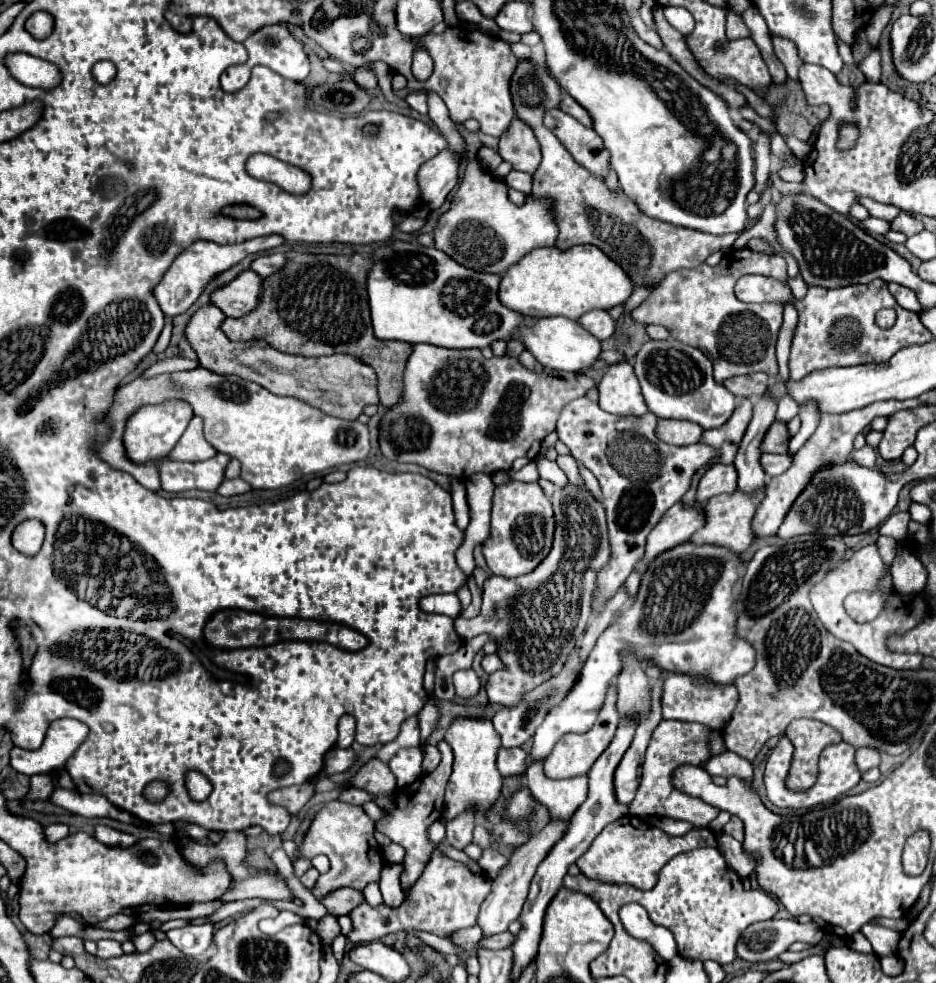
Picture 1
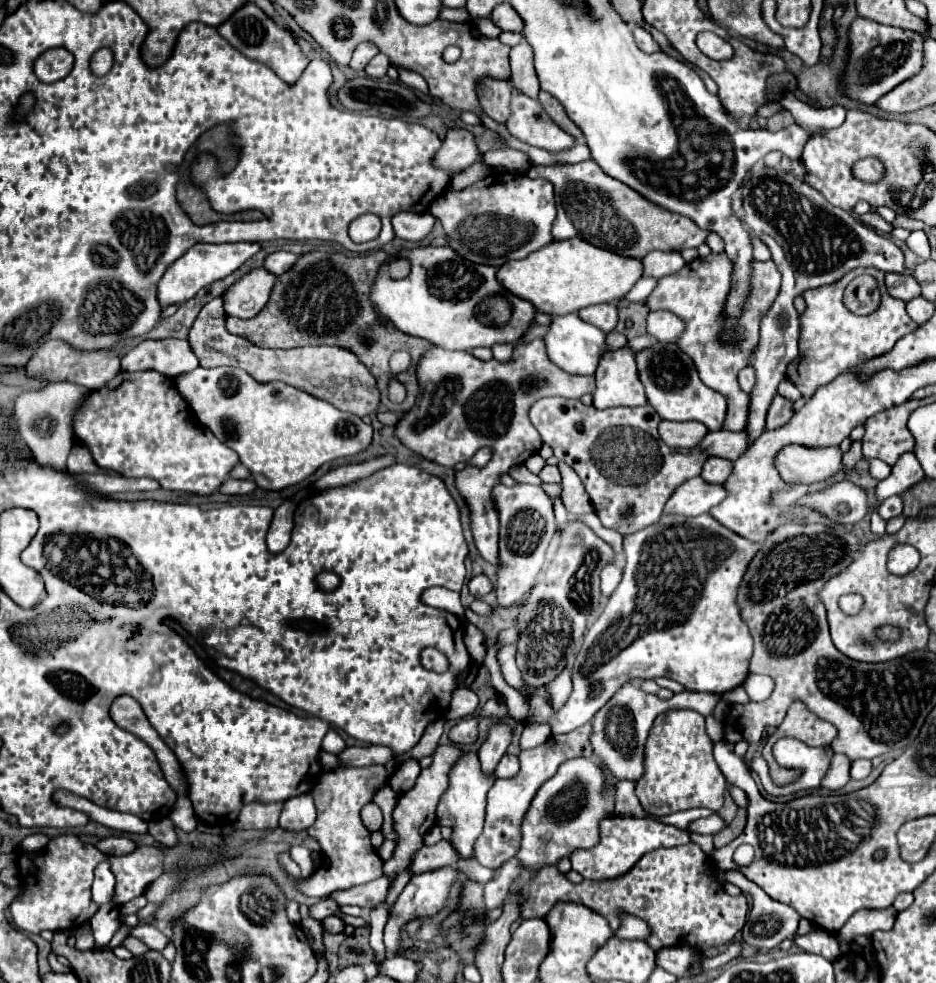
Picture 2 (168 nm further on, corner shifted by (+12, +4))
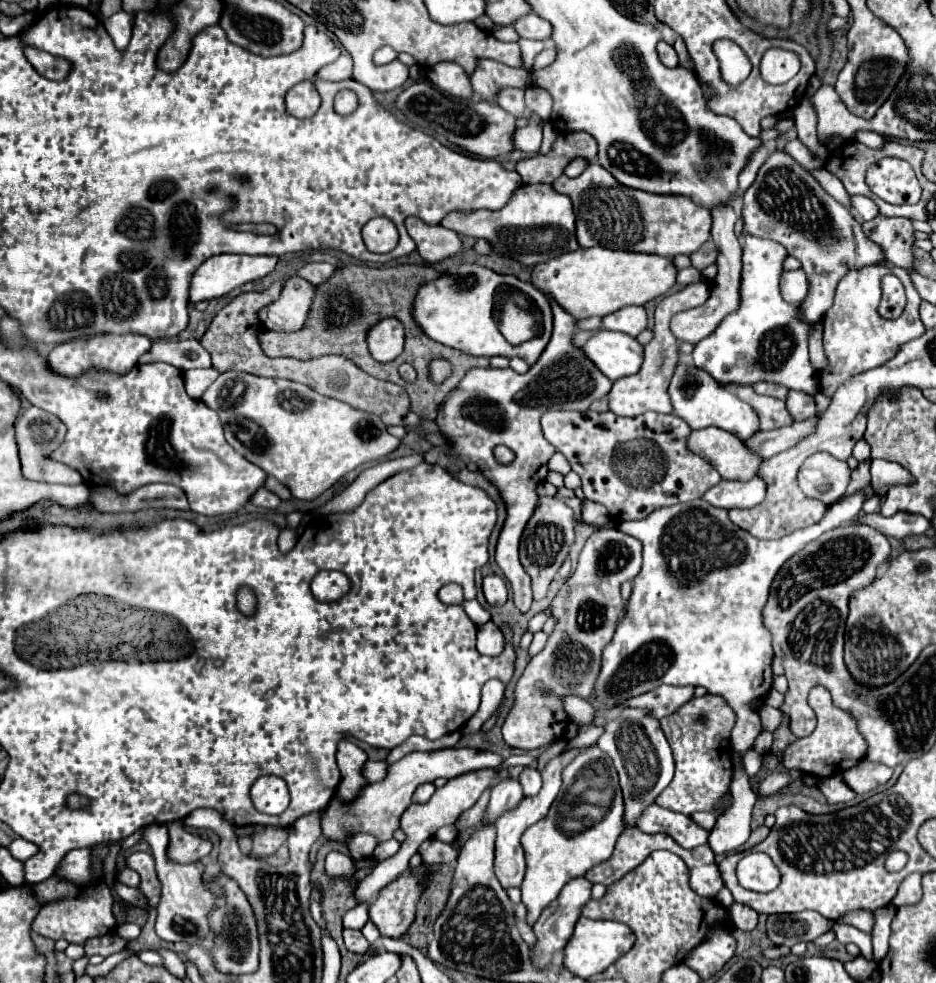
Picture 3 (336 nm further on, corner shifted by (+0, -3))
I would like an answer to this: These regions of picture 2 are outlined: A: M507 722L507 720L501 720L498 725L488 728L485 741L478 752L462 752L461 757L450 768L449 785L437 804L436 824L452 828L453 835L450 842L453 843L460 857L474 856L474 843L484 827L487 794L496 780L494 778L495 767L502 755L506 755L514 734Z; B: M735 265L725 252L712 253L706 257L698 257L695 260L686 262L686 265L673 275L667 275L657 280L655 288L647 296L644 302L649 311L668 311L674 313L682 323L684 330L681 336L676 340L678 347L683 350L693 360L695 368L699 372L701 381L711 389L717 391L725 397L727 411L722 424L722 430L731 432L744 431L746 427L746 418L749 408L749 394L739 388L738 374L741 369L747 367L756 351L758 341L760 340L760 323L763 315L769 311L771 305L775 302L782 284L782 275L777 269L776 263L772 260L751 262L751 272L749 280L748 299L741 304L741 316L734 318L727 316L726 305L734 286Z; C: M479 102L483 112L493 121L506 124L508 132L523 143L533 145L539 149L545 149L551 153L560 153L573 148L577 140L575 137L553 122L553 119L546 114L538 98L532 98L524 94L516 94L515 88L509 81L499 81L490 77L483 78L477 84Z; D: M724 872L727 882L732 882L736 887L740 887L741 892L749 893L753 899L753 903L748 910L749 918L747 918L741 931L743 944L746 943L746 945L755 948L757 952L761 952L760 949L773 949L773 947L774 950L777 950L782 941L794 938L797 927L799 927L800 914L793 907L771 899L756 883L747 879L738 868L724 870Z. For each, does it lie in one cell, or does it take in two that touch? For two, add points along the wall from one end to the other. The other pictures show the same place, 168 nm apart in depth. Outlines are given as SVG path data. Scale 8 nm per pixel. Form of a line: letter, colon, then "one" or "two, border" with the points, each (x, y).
A: two, border (478, 752), (478, 761), (481, 768), (493, 776)
B: one
C: two, border (515, 93), (510, 98), (511, 112), (506, 120), (506, 124)
D: one

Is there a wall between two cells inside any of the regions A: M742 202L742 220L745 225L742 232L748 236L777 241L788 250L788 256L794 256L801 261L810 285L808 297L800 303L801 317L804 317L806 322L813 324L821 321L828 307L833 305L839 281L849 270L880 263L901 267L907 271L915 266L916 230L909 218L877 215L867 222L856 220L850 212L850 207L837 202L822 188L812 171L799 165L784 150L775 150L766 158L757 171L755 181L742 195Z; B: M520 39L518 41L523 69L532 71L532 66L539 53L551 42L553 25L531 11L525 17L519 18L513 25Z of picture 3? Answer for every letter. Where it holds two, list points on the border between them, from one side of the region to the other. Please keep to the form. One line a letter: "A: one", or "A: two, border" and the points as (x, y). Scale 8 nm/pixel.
A: two, border (861, 222), (861, 229), (864, 235), (881, 251), (882, 262)
B: two, border (520, 38), (535, 38), (547, 42)

